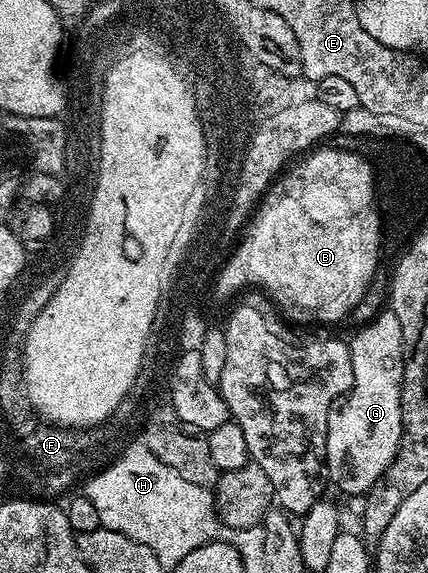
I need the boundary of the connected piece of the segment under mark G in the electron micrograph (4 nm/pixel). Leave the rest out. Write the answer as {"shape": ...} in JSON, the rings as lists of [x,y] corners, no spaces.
{"shape":[[[385,309],[363,324],[360,331],[350,339],[350,365],[352,366],[352,387],[347,395],[333,406],[328,418],[326,433],[326,457],[328,458],[328,473],[331,486],[344,491],[345,496],[363,495],[367,493],[386,473],[386,469],[396,460],[396,451],[400,448],[402,437],[402,408],[400,408],[400,386],[404,380],[404,338],[402,337],[402,321],[390,309]]]}

